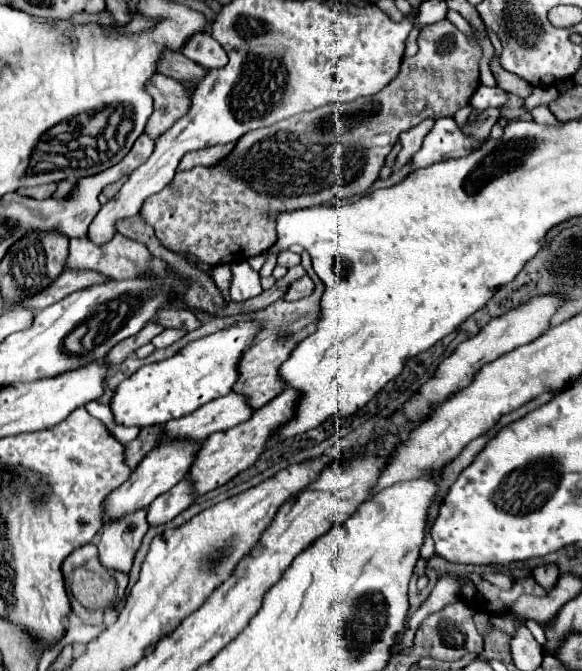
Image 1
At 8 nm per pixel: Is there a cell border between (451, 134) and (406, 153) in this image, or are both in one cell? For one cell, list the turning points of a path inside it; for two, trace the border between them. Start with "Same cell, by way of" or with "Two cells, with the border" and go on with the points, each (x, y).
Two cells, with the border (410, 162), (412, 156), (416, 152), (420, 151), (424, 138), (430, 133), (430, 130), (434, 127), (434, 119)

